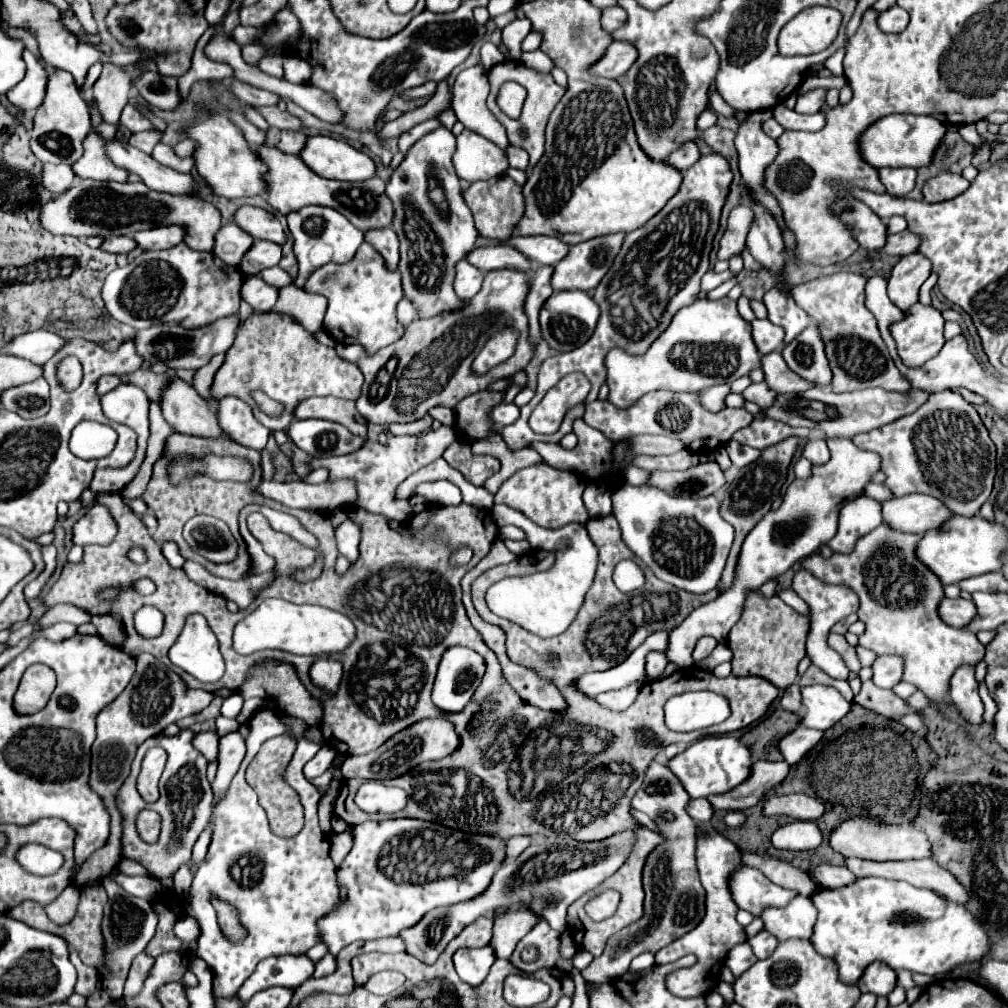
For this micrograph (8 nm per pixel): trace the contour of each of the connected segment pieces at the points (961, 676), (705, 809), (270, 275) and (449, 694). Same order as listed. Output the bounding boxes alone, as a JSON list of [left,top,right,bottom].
[[949,664,983,722],[687,798,715,824],[243,266,293,288],[433,646,485,712]]

